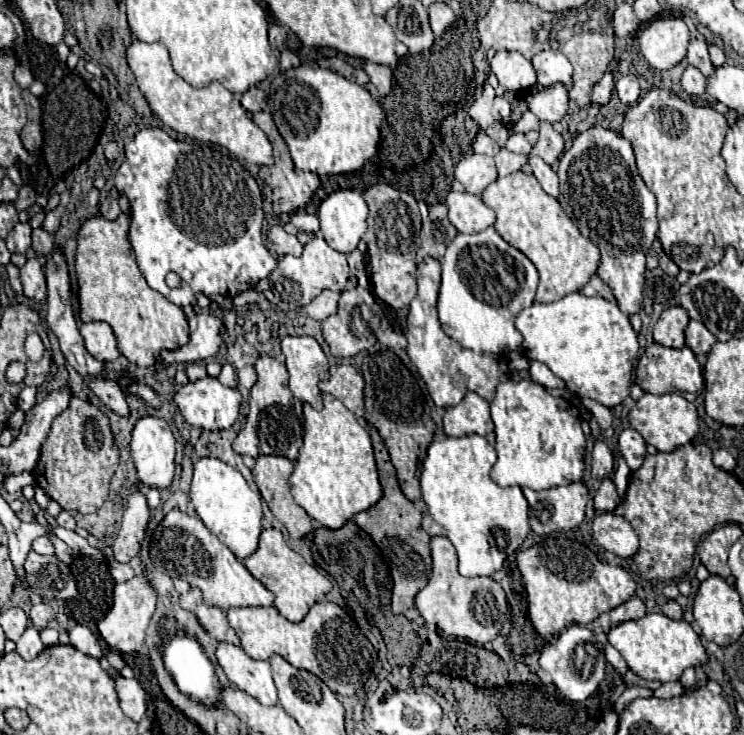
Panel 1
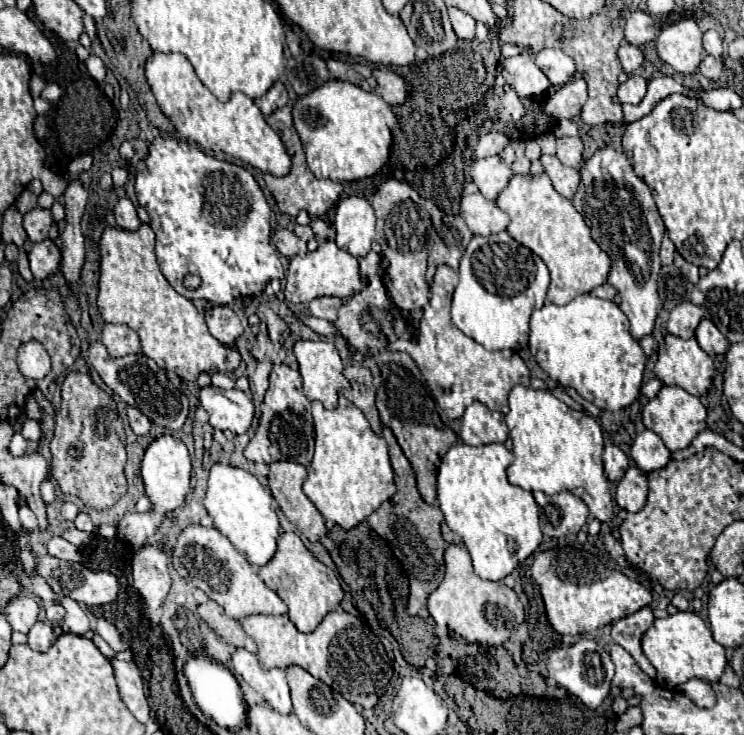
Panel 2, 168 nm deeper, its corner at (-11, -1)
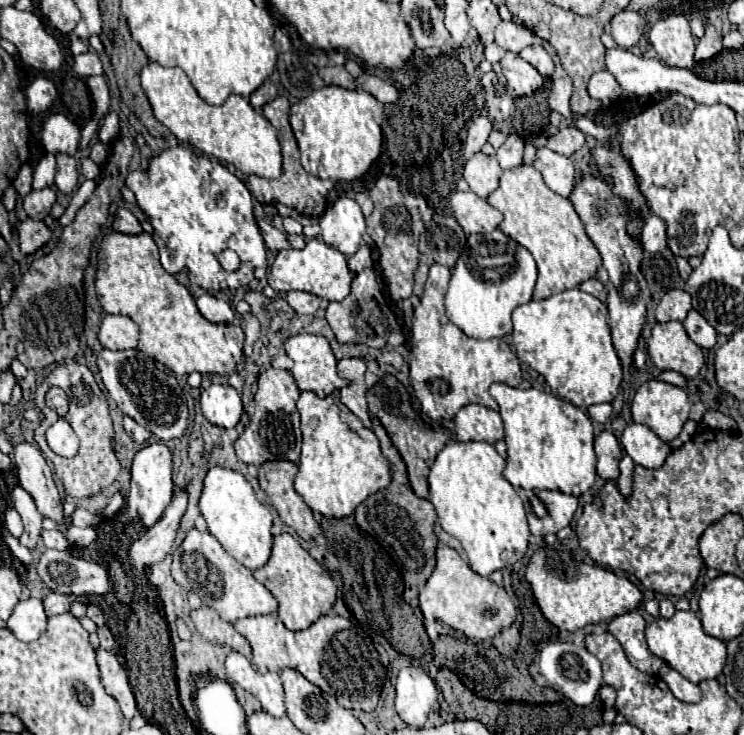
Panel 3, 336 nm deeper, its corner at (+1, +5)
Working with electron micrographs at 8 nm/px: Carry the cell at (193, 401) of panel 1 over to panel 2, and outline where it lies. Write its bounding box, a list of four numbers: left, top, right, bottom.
[198,385,254,435]

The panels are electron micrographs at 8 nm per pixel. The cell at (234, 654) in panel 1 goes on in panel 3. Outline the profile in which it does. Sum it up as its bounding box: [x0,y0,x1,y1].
[226,651,286,717]

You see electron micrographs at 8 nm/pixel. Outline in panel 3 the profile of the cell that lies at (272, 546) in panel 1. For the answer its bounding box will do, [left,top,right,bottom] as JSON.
[254,533,336,631]

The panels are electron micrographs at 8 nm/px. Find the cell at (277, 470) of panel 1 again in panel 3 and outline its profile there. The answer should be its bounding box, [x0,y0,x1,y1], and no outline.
[258,461,322,541]

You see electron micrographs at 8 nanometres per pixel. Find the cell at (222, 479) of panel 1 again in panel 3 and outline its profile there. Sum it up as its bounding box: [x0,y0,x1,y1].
[200,467,272,571]

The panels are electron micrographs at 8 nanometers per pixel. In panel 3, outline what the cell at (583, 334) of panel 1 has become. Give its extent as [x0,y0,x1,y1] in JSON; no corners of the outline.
[512,289,622,409]

